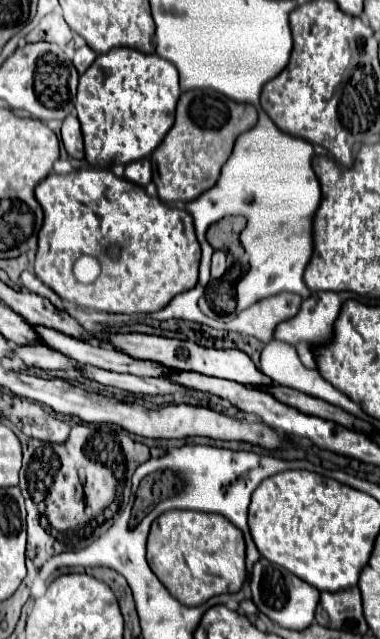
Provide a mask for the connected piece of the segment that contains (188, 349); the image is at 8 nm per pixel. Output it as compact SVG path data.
M127 333L127 335L113 335L113 337L103 335L101 339L107 341L109 345L113 345L115 349L125 351L127 355L131 355L135 359L157 361L165 367L173 367L179 371L195 371L195 373L209 375L209 377L221 377L221 379L237 381L241 385L271 385L271 381L253 365L249 355L239 351L239 349L209 349L209 347L201 347L193 341L167 339L167 337L143 335L143 333Z

